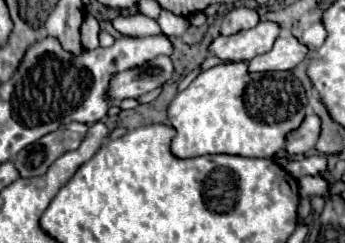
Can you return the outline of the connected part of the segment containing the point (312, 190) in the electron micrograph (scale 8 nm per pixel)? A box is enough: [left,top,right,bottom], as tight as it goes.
[300,177,326,195]

